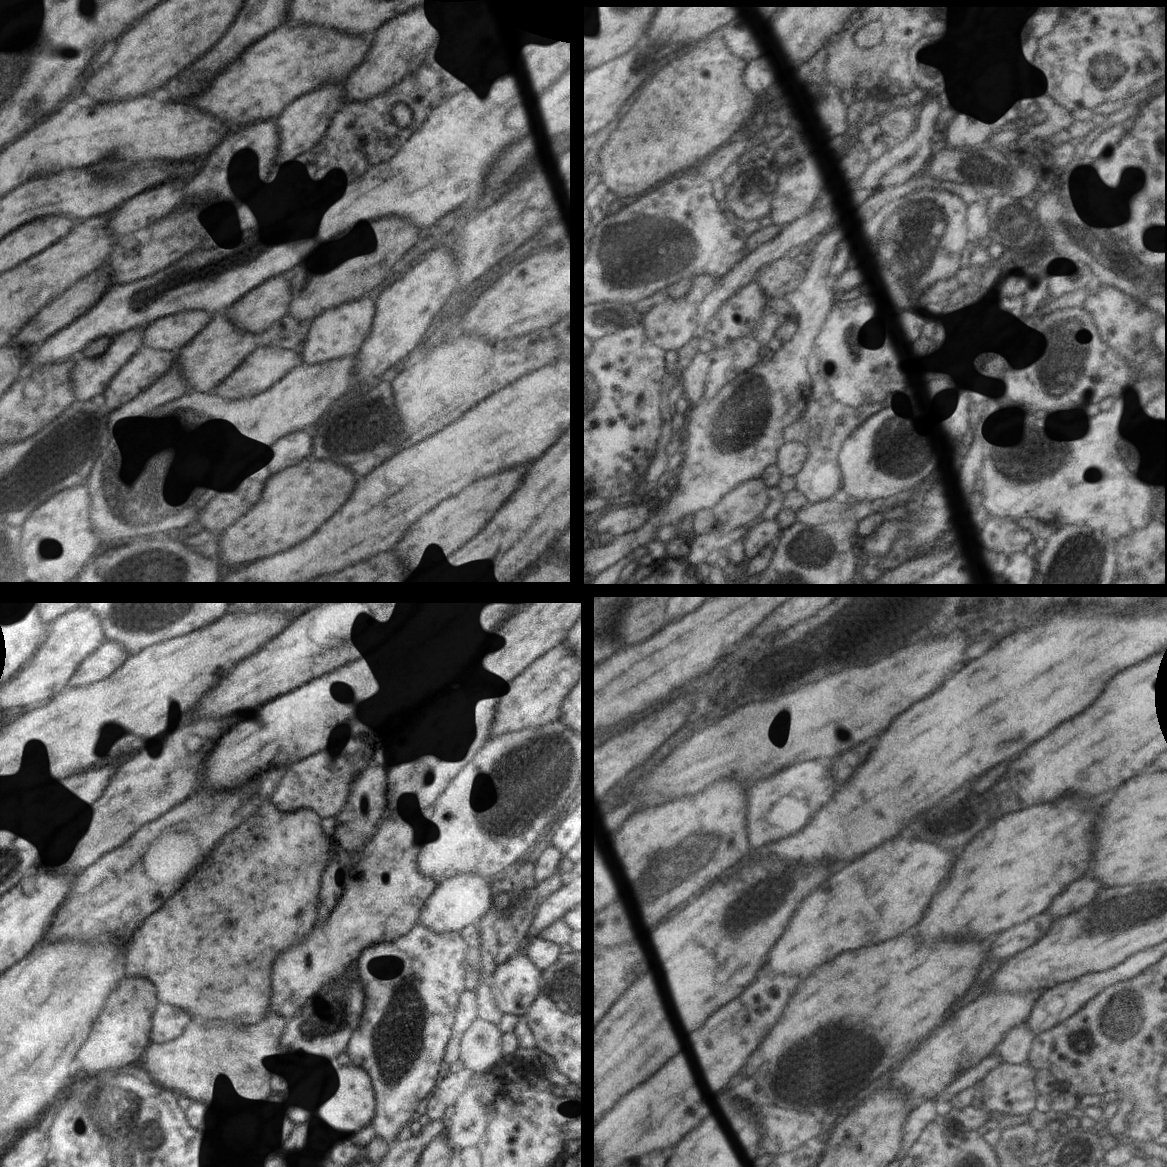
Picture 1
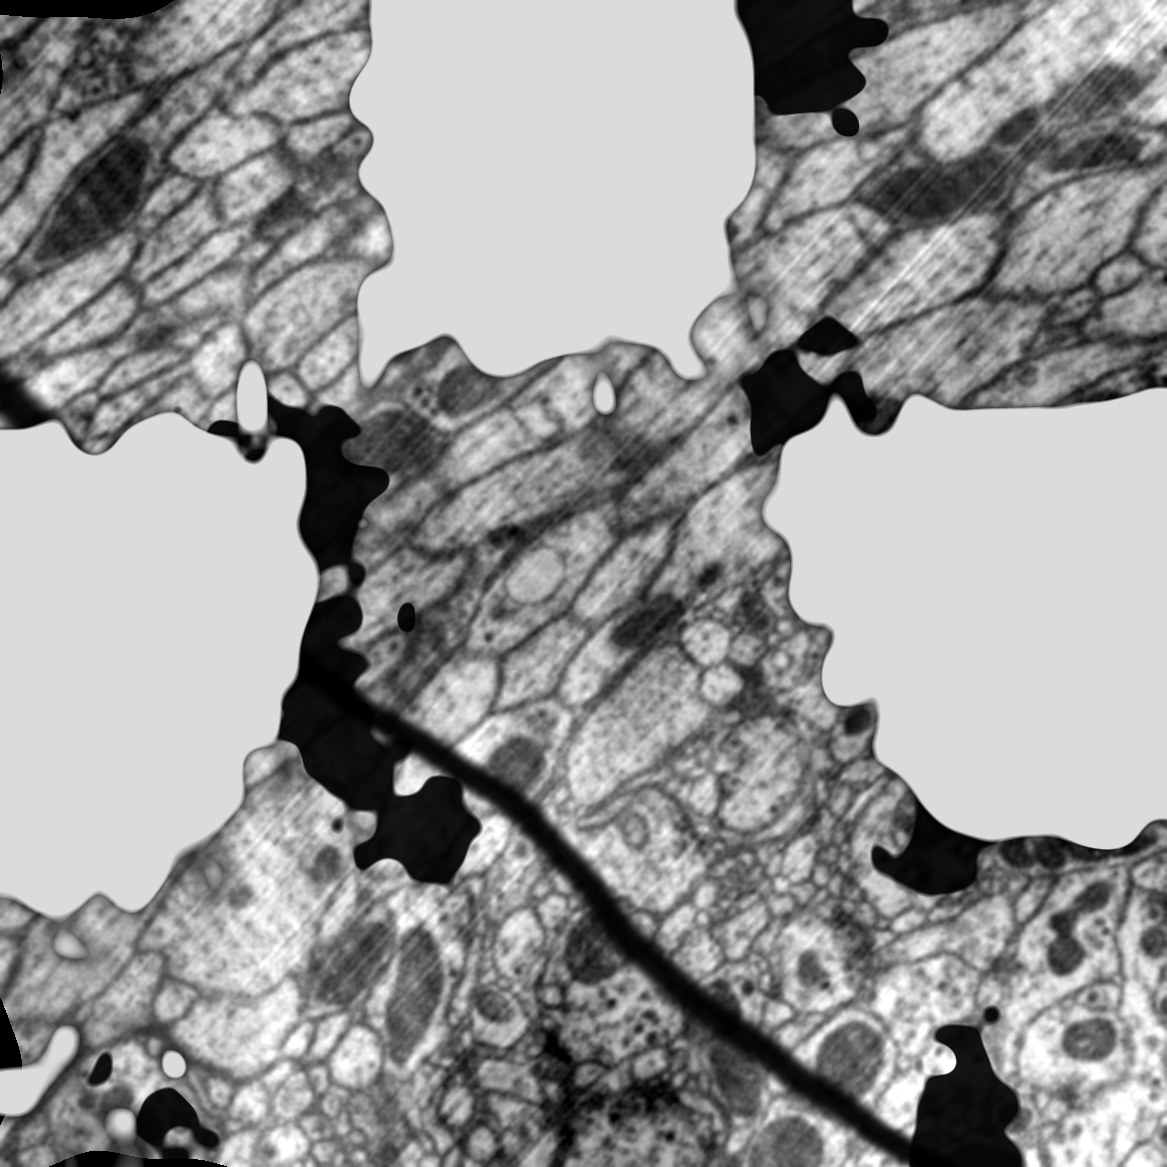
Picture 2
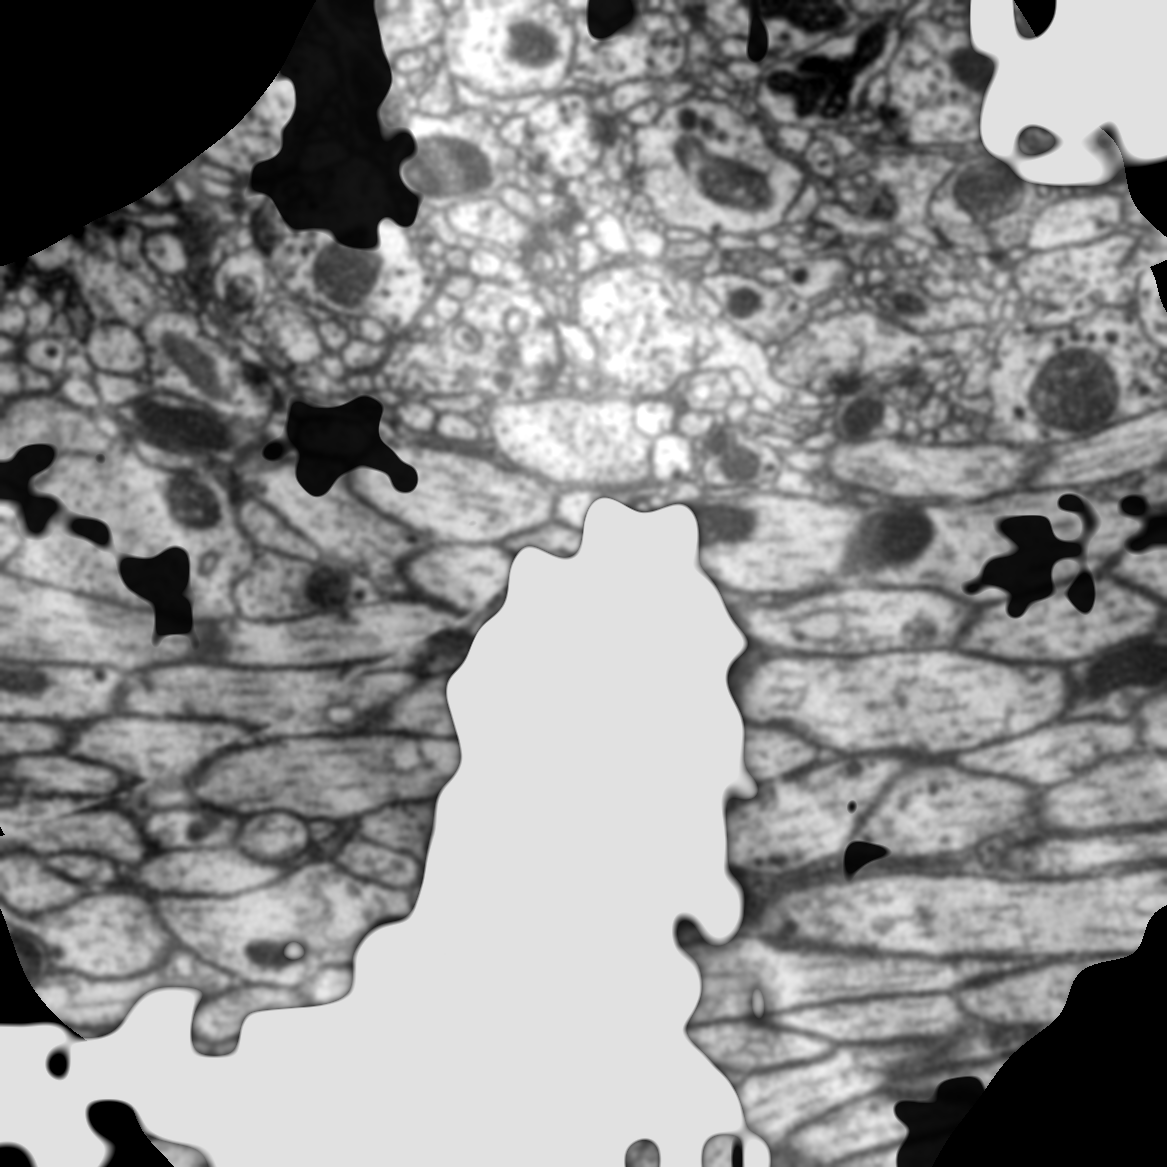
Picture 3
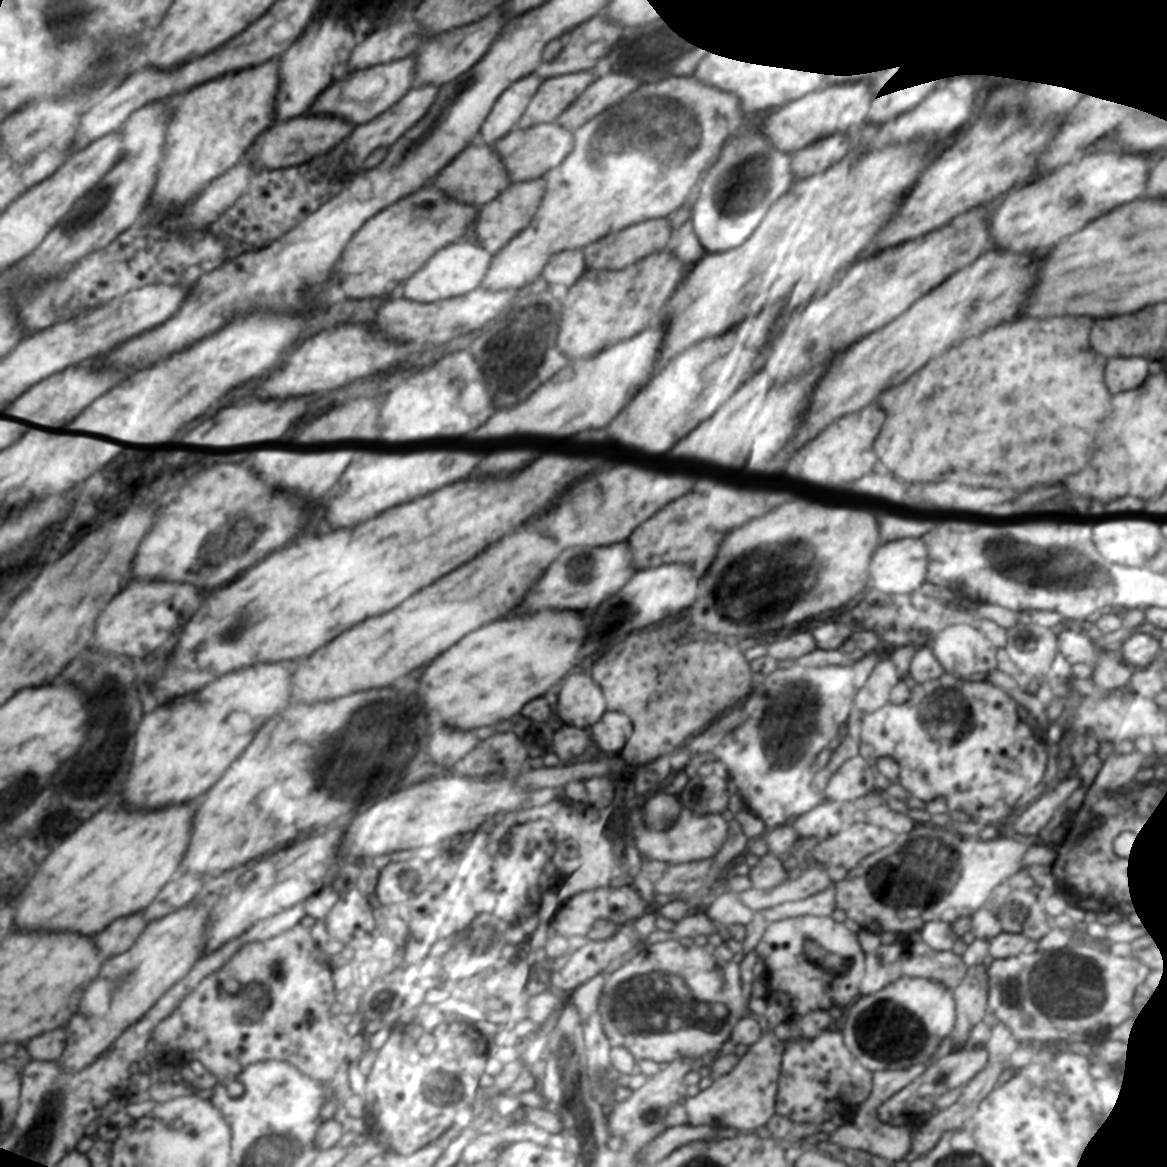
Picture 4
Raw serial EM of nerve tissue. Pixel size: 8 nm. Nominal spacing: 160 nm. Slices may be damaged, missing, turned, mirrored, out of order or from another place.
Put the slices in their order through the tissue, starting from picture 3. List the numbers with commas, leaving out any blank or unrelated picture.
3, 2, 4, 1

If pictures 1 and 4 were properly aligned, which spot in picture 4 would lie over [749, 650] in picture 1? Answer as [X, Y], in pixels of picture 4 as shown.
[29, 519]

